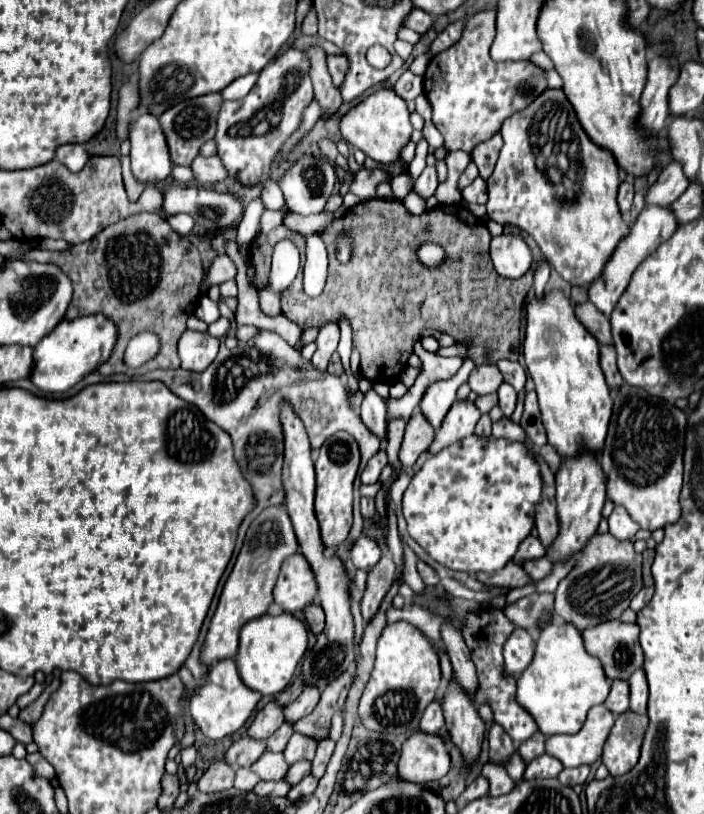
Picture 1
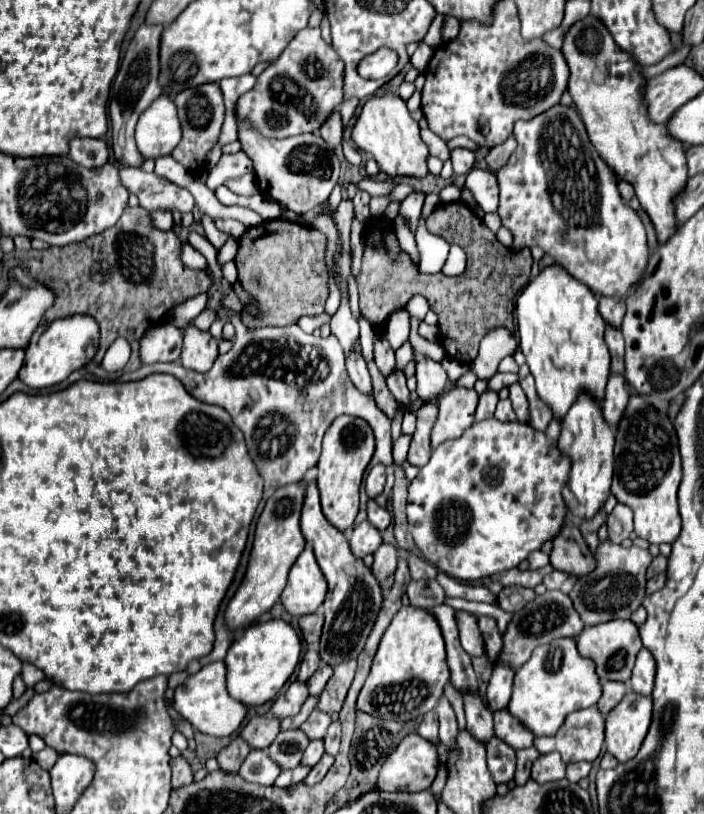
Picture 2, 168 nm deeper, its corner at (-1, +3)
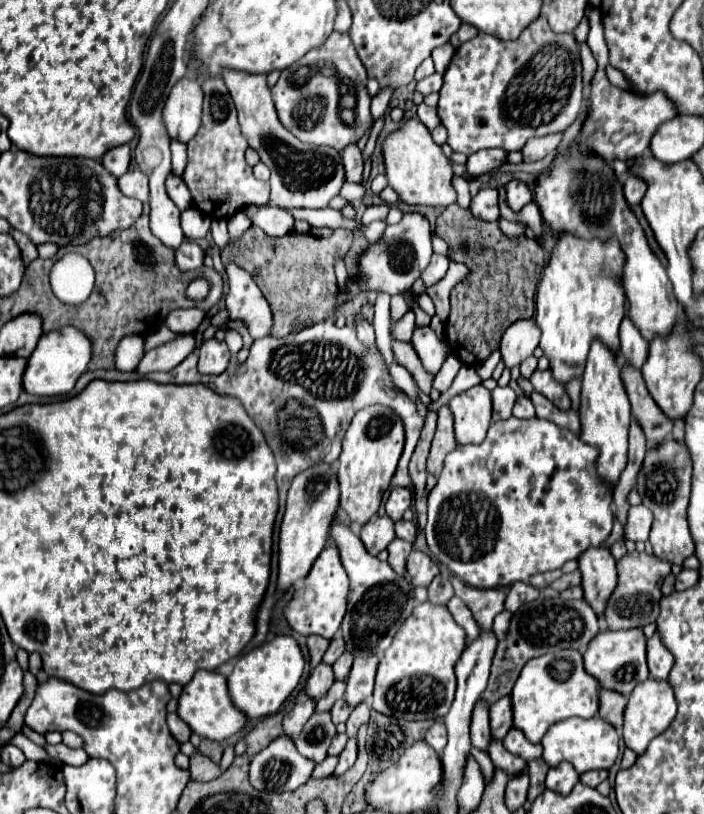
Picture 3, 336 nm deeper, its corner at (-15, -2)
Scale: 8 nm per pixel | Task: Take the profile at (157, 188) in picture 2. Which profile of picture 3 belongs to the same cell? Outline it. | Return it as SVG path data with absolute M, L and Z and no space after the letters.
M134 169L134 171L126 173L126 175L122 175L118 179L118 187L120 187L120 191L124 195L140 199L142 203L148 203L148 197L150 197L148 195L150 193L150 189L148 189L148 177L140 169Z

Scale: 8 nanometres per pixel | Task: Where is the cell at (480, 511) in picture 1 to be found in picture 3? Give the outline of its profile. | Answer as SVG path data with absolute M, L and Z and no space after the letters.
M510 417L506 421L496 421L490 425L486 439L480 445L460 445L456 447L452 453L448 453L446 461L444 461L444 469L438 477L438 483L430 489L428 495L428 523L426 523L426 541L428 547L432 551L432 555L446 565L454 575L458 575L464 583L472 585L472 587L480 587L480 589L488 589L488 587L510 587L516 581L528 581L532 575L536 573L546 573L552 569L560 569L566 561L570 559L578 559L578 555L588 549L588 547L596 547L602 545L604 539L610 535L612 531L612 491L600 483L596 471L594 471L594 461L596 461L598 451L592 445L580 443L578 435L556 427L554 423L542 421L538 417L534 419L516 419Z

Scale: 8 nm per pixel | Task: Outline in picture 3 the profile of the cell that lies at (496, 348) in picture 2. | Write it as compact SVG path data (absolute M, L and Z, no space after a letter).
M530 319L512 323L504 331L500 341L500 355L504 365L508 369L518 367L524 359L528 359L534 353L534 349L538 347L538 341L540 341L540 331L536 323L532 323Z

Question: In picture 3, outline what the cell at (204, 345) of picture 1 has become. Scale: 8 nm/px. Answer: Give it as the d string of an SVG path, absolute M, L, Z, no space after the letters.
M214 337L206 339L198 349L198 371L206 375L218 375L230 365L230 359L232 355L226 343L216 341Z

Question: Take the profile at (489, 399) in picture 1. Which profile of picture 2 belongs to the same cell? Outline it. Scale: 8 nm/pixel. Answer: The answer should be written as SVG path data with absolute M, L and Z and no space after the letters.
M496 374L492 380L490 380L490 384L488 384L488 388L492 388L492 390L502 390L504 386L510 386L510 384L514 384L514 382L518 382L518 374Z

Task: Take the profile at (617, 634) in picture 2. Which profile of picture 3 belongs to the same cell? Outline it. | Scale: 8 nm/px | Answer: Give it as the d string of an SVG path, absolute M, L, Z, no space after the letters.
M640 629L602 631L592 639L584 653L584 669L600 681L600 687L630 695L630 691L650 677L646 665L646 637Z

